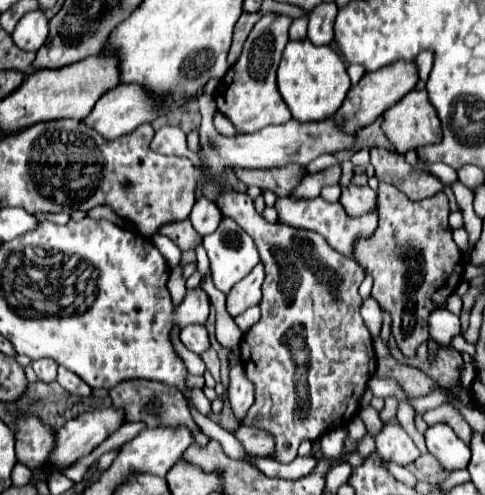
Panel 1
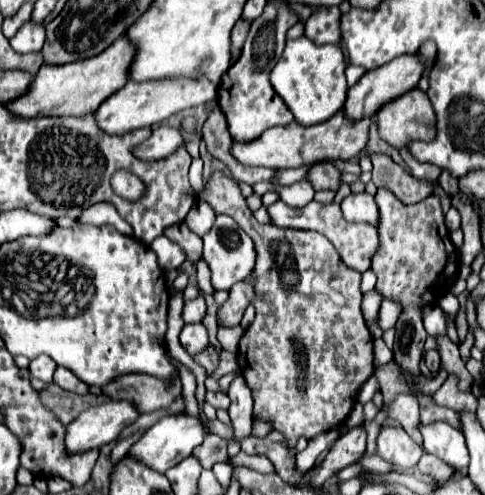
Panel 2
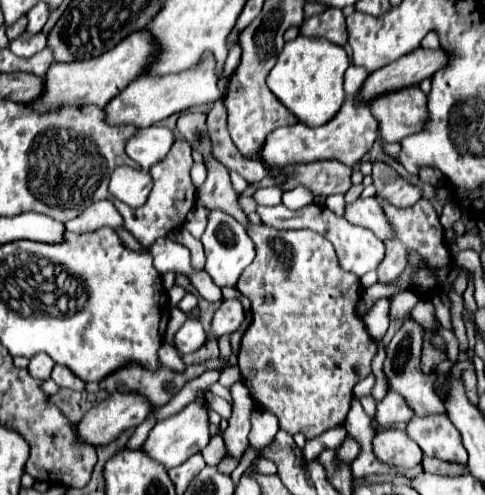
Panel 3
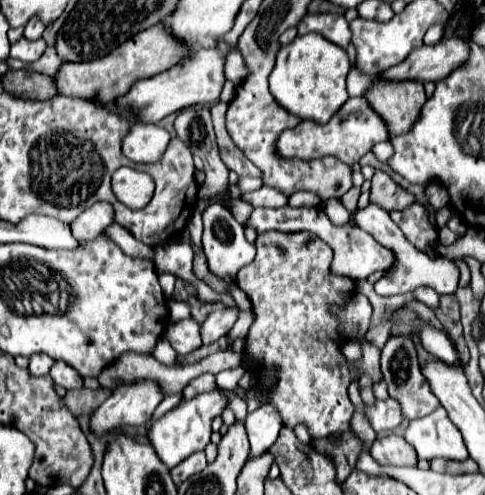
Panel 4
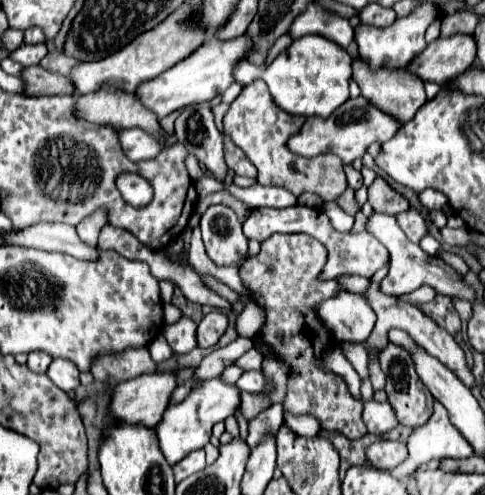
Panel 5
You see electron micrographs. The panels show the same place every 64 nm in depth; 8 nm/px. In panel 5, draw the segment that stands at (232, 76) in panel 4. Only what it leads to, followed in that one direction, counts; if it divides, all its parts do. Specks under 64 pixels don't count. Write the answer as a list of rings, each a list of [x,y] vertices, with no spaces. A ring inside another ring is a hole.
[[[302,36],[294,40],[278,58],[268,66],[259,68],[246,59],[234,66],[233,76],[237,83],[246,86],[260,78],[266,82],[274,102],[288,114],[300,116],[330,116],[338,106],[348,100],[348,84],[352,76],[352,58],[344,48],[324,36]]]

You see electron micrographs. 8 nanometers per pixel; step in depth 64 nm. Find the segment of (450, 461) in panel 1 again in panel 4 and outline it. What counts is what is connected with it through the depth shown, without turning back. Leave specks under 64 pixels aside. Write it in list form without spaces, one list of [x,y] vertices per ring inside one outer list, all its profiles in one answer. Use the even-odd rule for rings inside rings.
[[[438,406],[430,416],[412,420],[406,430],[406,442],[416,450],[418,460],[466,460],[468,450],[458,428],[446,416],[446,410]]]

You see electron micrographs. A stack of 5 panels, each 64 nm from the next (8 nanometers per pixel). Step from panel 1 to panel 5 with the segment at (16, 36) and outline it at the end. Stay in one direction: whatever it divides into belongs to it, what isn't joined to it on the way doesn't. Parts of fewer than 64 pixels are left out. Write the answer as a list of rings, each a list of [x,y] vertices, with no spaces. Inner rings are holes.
[[[22,44],[18,50],[14,50],[10,54],[10,58],[18,64],[22,64],[24,68],[28,66],[34,66],[34,64],[40,64],[40,60],[46,56],[46,46],[44,44],[36,44],[36,46],[30,46],[30,44]]]

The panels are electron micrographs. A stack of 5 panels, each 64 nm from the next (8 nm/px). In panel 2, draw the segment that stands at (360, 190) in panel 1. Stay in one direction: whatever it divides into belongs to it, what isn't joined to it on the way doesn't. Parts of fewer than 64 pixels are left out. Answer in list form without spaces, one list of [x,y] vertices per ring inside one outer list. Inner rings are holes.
[[[360,192],[360,194],[350,194],[342,202],[342,214],[348,222],[366,222],[378,228],[380,224],[380,214],[374,196]]]

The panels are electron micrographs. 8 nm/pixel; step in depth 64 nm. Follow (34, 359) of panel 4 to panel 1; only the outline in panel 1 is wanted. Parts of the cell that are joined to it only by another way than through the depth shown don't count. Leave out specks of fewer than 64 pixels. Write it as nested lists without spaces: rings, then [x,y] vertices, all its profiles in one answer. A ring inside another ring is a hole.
[[[40,358],[36,362],[32,362],[32,370],[36,372],[38,380],[42,382],[52,382],[56,378],[56,362],[52,358]]]

